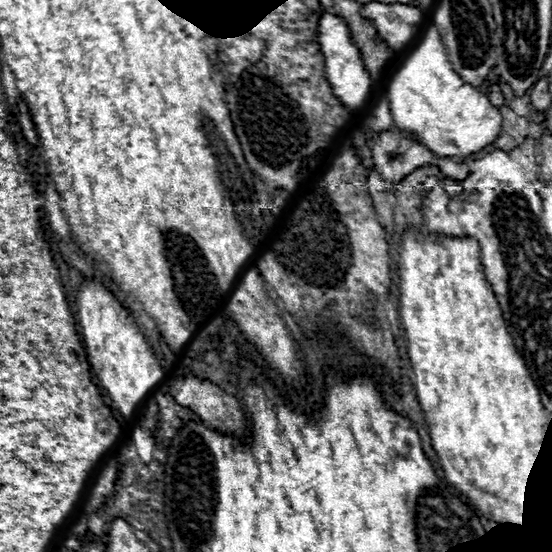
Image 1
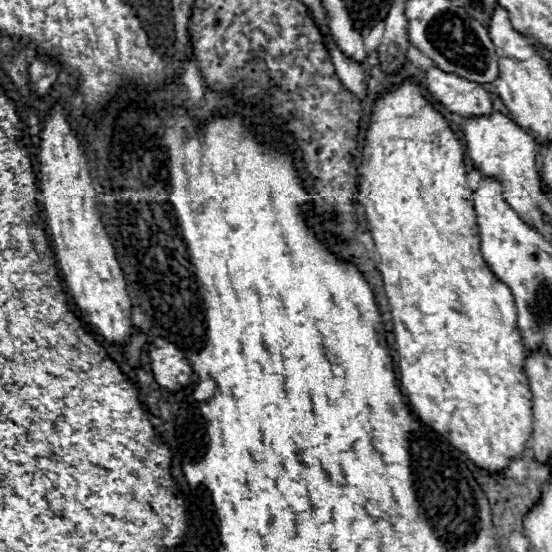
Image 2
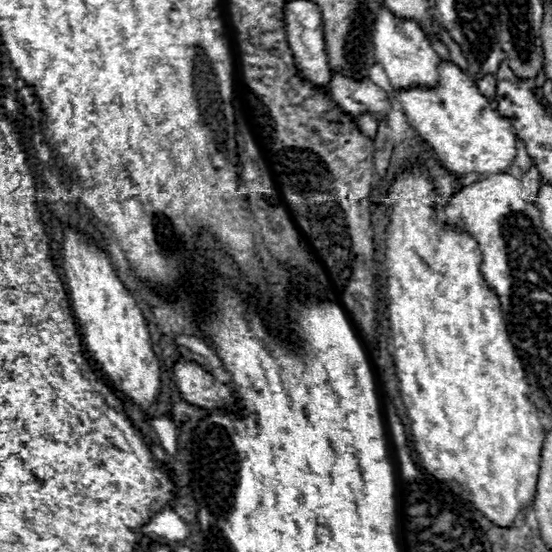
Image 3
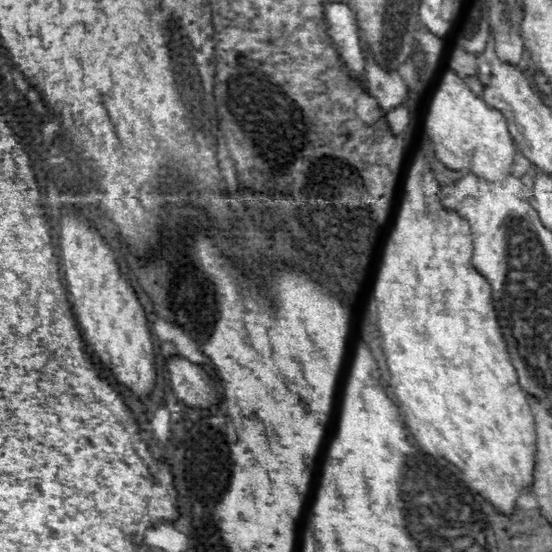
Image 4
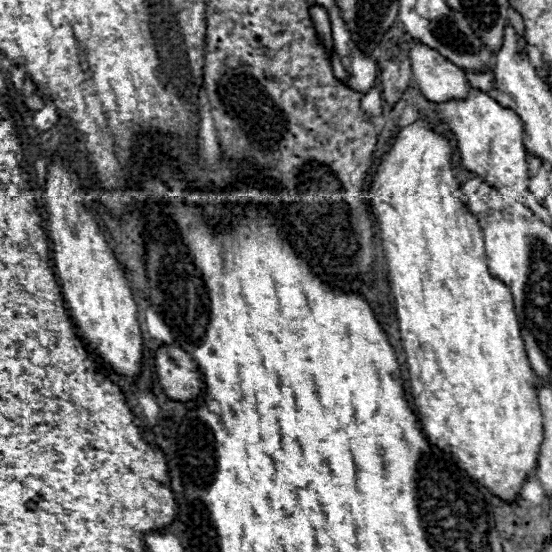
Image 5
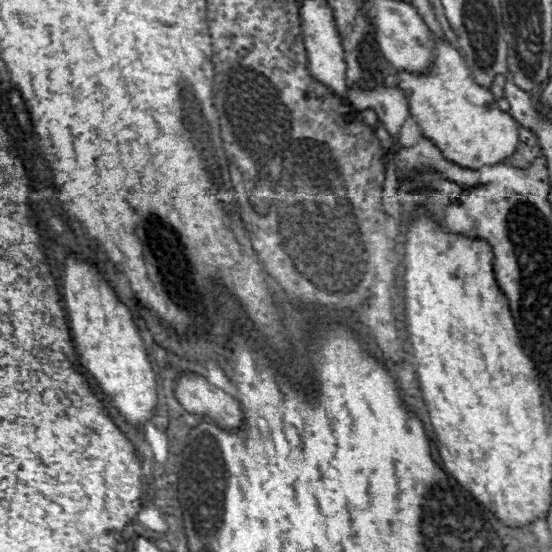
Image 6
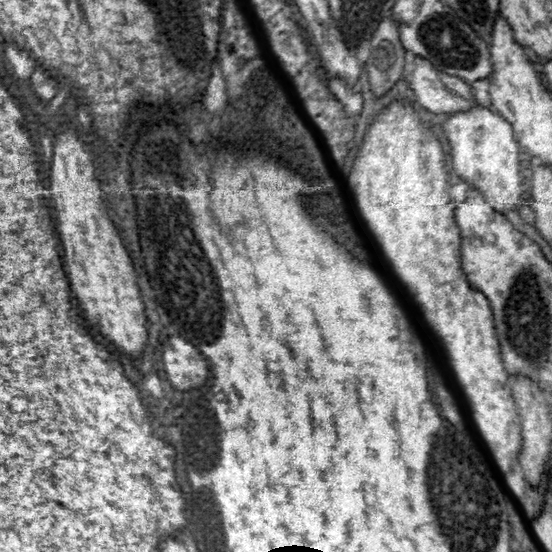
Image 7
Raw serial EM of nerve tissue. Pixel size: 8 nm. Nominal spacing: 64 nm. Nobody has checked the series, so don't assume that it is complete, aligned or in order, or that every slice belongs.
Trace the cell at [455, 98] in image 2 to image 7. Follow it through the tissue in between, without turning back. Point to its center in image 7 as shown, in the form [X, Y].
[441, 94]

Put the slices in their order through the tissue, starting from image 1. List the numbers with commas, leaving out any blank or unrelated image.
1, 6, 3, 4, 5, 7, 2

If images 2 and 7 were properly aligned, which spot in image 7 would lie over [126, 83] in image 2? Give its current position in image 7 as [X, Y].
[139, 76]

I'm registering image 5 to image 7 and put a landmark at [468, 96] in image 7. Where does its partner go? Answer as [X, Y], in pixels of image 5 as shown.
[476, 92]

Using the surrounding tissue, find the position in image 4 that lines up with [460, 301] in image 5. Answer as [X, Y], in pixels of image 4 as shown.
[438, 294]

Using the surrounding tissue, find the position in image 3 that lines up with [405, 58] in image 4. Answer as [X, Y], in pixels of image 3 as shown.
[371, 53]

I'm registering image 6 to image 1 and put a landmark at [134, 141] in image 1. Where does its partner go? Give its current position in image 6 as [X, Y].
[124, 135]

